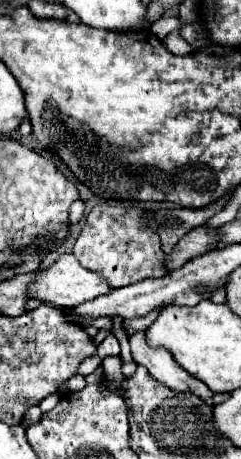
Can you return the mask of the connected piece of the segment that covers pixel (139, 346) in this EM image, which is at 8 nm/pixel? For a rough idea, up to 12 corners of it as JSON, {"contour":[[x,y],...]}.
{"contour":[[146,331],[130,335],[134,361],[172,391],[212,405],[214,393],[188,375],[168,349],[150,347]]}

